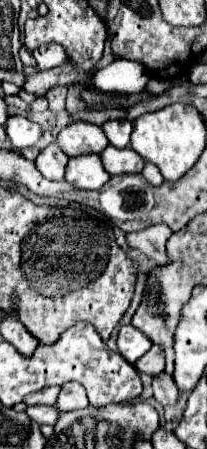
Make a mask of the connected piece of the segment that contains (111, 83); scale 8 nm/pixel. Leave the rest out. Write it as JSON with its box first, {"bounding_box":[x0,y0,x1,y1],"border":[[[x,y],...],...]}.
{"bounding_box":[93,58,147,92],"border":[[[125,58],[113,60],[93,74],[93,86],[103,92],[141,92],[147,80],[145,68]]]}

